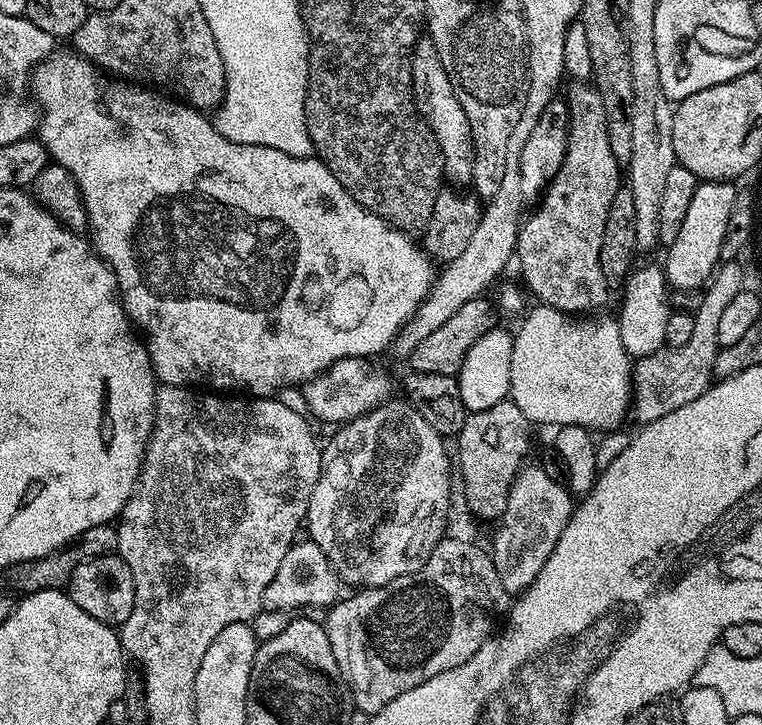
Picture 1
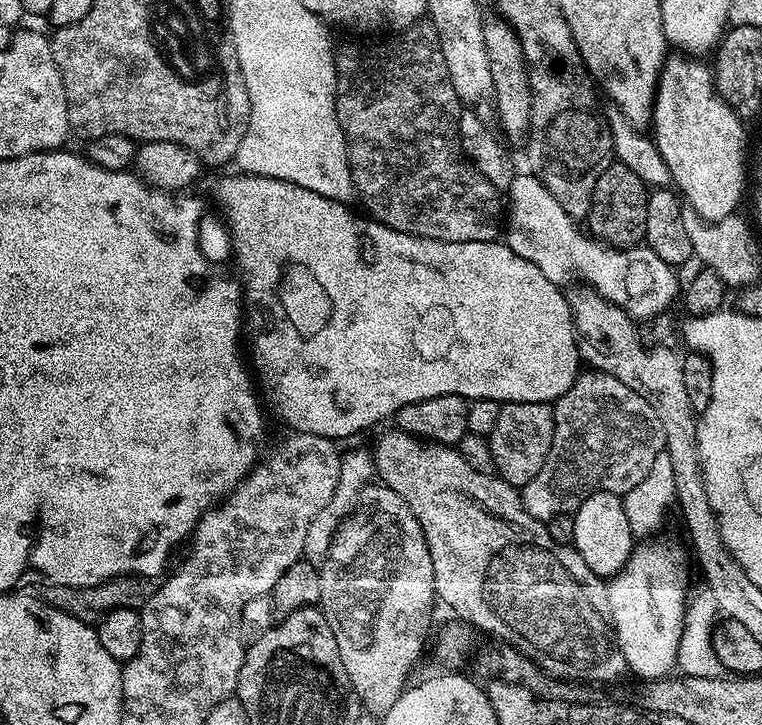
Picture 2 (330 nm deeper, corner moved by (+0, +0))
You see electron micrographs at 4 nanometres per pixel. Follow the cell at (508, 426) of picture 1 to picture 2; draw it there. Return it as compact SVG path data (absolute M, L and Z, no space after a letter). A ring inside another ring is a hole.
M518 402L517 404L505 403L498 414L498 422L494 422L492 435L487 437L489 448L493 454L493 466L500 479L513 486L528 484L542 470L544 459L554 447L556 434L556 417L552 404L539 404L538 402Z

